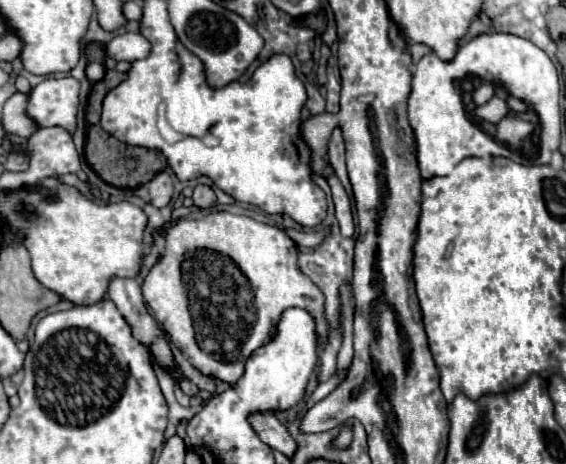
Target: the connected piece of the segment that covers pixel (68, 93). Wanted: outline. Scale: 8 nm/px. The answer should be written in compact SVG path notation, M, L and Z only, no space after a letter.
M72 77L44 79L30 93L28 115L40 127L62 125L70 133L74 133L76 109L78 109L78 81Z

